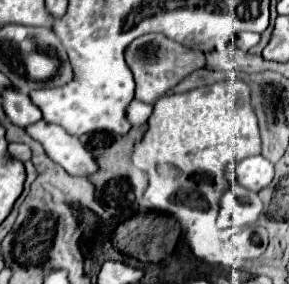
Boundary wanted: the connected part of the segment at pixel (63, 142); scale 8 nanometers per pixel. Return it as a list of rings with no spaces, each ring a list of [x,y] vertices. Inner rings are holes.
[[[38,121],[26,127],[28,135],[42,143],[48,157],[62,165],[72,177],[90,177],[98,169],[94,155],[80,143],[78,137],[66,133],[60,125]]]

